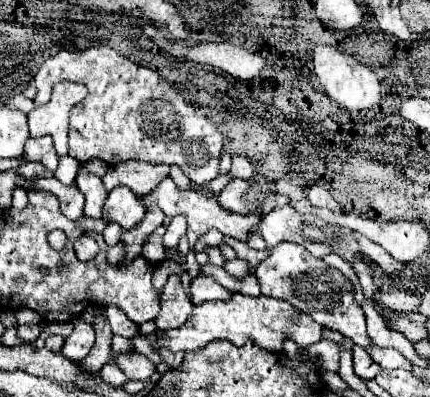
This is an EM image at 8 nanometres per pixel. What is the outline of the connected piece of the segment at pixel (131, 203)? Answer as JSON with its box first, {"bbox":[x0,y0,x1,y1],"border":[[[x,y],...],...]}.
{"bbox":[104,188,146,228],"border":[[[114,188],[104,206],[104,218],[118,222],[122,228],[132,228],[144,218],[146,210],[140,202],[140,196],[130,188]]]}

